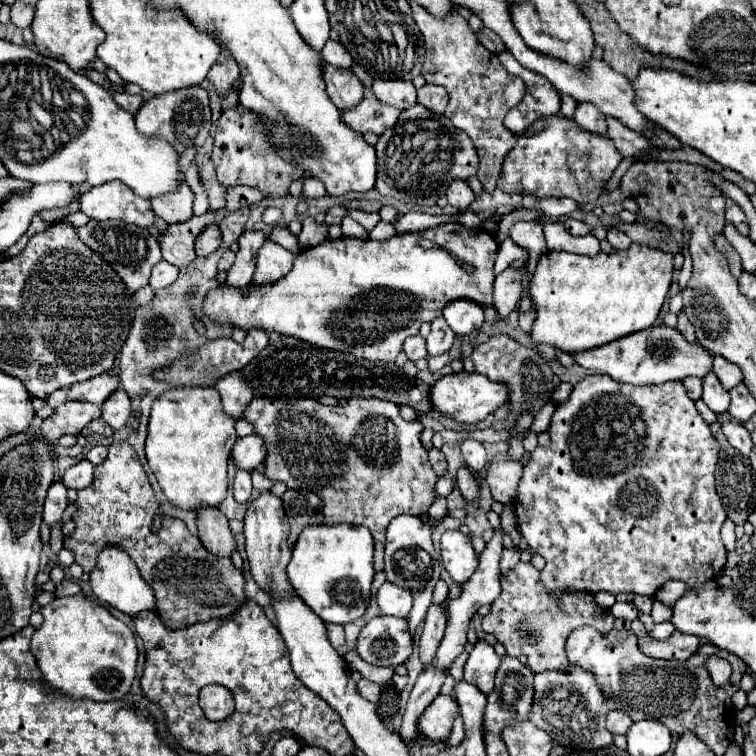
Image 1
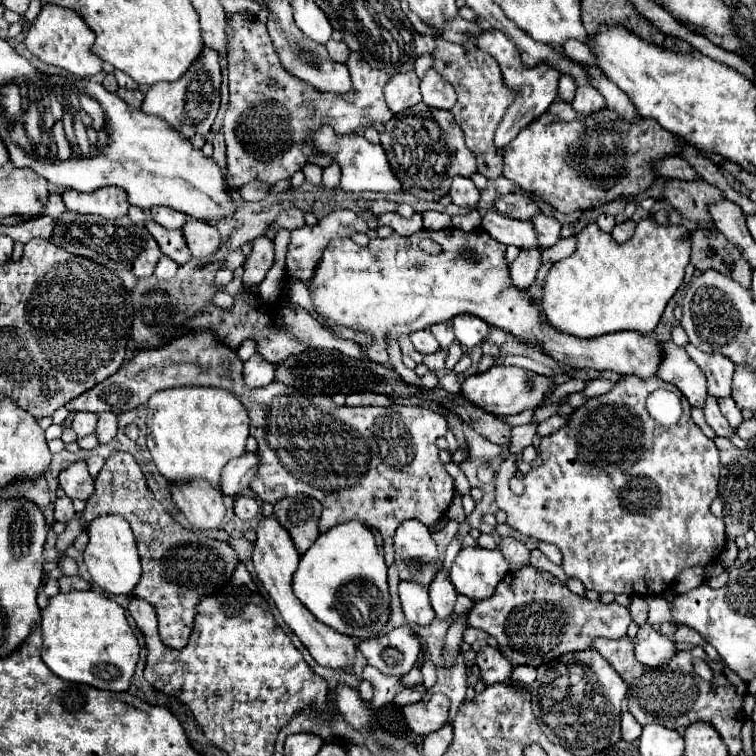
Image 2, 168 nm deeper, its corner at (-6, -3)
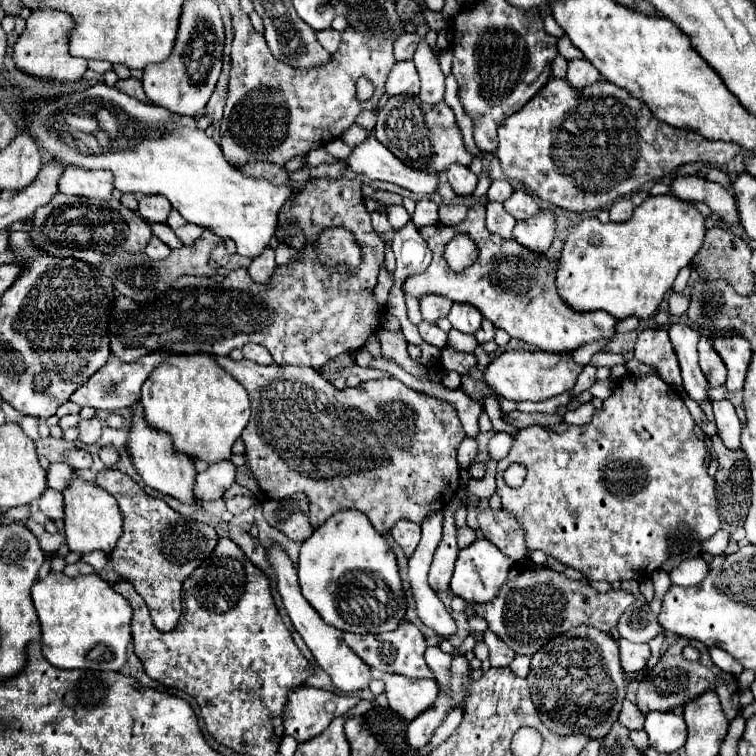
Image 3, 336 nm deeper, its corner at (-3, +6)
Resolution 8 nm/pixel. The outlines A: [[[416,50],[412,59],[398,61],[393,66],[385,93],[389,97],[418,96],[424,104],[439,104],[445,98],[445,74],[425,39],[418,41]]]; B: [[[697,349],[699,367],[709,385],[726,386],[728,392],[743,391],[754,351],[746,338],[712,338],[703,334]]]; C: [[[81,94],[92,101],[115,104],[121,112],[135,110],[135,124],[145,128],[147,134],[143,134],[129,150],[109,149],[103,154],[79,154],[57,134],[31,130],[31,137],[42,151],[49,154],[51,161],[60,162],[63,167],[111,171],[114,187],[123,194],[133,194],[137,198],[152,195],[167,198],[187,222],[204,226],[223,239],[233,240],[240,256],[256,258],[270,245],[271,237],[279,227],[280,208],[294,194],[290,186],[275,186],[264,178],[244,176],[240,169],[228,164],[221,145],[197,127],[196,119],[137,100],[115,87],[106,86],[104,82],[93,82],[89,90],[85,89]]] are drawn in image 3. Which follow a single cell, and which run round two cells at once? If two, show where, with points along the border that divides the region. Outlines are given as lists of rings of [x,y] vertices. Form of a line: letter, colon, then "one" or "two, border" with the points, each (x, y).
A: two, border (412, 59), (419, 78), (418, 95)
B: two, border (712, 338), (710, 340), (711, 345), (726, 367), (724, 385)
C: one

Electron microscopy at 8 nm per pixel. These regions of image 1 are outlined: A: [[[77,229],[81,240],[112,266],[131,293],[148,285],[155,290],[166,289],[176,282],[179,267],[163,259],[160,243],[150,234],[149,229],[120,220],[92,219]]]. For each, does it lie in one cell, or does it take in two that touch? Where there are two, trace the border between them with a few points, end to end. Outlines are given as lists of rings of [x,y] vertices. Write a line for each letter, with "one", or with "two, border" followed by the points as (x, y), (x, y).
A: two, border (163, 259), (151, 268), (149, 284)

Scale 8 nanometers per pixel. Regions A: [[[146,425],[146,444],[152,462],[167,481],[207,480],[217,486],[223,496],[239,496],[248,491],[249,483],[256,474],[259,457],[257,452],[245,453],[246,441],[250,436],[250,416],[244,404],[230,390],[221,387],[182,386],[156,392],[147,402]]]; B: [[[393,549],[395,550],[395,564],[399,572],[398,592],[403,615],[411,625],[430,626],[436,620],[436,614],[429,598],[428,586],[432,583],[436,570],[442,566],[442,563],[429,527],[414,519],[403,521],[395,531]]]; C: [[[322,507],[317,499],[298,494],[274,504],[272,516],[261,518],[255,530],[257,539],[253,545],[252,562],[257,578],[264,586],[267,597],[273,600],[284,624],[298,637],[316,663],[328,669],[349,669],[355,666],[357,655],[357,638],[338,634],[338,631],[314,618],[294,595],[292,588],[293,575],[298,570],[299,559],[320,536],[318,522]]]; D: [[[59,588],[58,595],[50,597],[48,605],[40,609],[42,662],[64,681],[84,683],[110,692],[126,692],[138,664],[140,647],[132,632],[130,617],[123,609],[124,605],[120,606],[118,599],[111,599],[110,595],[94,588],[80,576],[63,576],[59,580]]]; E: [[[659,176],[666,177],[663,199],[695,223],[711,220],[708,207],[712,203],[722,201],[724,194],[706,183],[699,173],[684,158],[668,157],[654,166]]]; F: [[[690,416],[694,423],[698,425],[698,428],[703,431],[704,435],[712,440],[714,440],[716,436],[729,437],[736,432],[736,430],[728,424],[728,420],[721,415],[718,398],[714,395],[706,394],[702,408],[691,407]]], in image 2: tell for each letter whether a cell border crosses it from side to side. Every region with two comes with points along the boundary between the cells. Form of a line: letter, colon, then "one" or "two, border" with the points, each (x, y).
A: two, border (245, 454), (232, 458), (221, 469), (217, 485)
B: two, border (400, 580), (404, 578), (412, 579), (427, 587)
C: two, border (273, 514), (277, 522), (288, 533), (295, 549), (300, 554)
D: two, border (92, 587), (76, 589), (60, 592)
E: two, border (701, 178), (691, 181), (679, 178), (671, 178), (669, 180)
F: two, border (702, 408), (703, 418), (717, 435)

